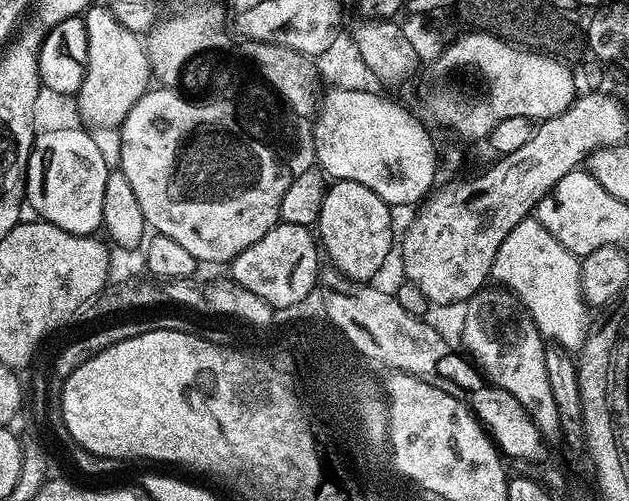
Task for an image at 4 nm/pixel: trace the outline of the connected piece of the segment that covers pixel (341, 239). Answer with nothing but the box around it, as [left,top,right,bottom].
[316,179,394,281]

